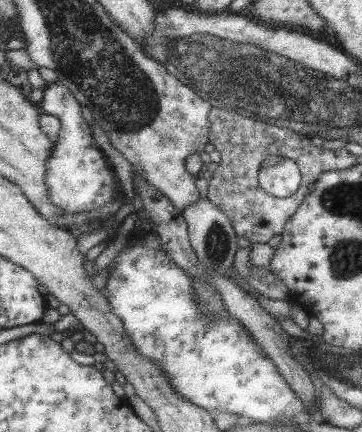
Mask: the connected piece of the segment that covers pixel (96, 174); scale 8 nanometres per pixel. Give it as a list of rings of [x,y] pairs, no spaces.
[[[61,81],[51,82],[44,89],[44,98],[41,102],[42,109],[55,118],[61,120],[59,137],[55,140],[56,146],[48,161],[47,186],[49,196],[63,211],[76,213],[77,211],[91,211],[101,207],[111,197],[115,189],[115,181],[111,171],[105,167],[105,159],[101,151],[95,147],[83,117],[79,101]]]

